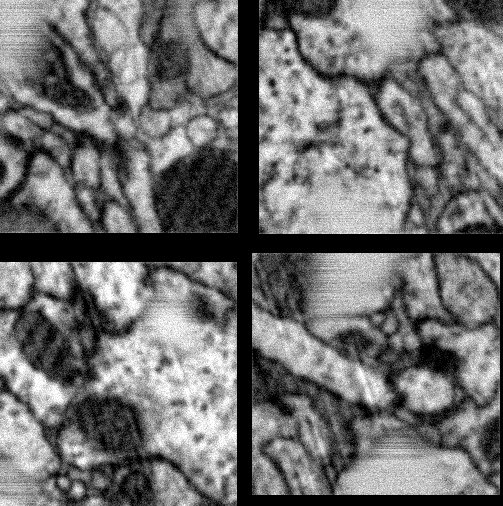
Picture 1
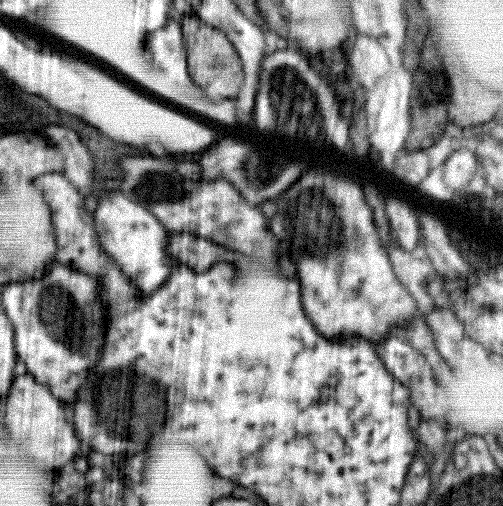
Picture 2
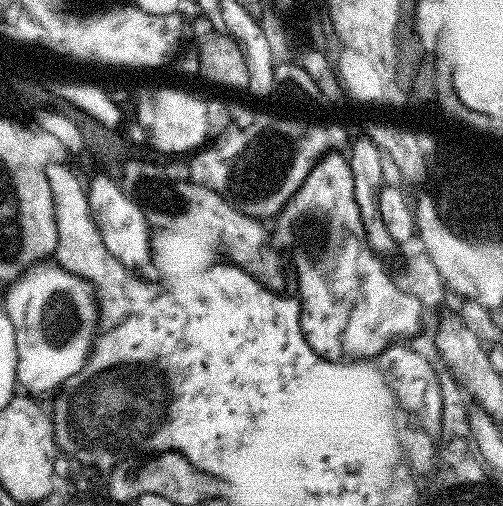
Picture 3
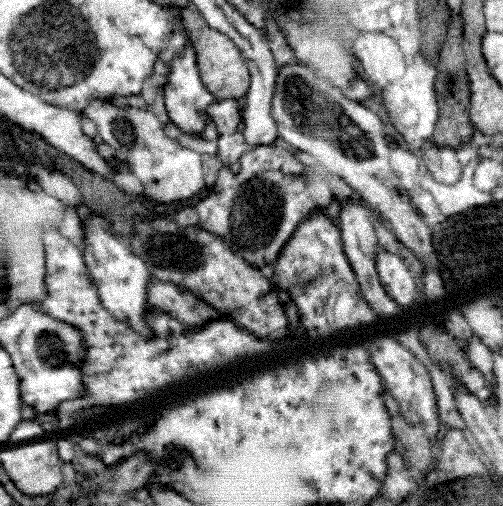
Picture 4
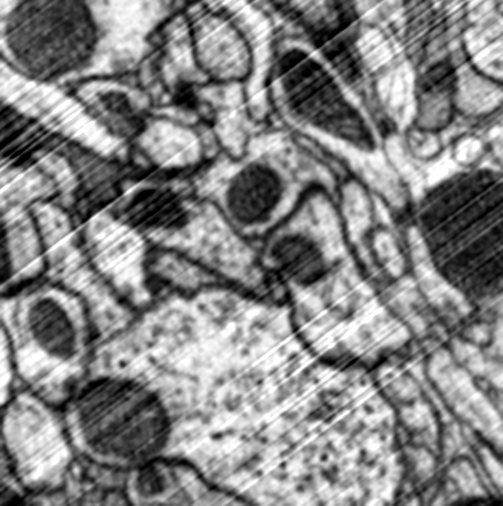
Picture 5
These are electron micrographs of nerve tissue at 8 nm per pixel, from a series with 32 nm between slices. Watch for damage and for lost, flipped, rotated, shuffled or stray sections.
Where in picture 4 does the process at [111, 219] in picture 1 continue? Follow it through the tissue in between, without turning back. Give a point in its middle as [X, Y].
[398, 282]

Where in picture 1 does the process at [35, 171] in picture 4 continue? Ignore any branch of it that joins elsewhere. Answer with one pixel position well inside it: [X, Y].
[315, 435]

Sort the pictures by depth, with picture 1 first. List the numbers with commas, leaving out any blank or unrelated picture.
1, 2, 5, 3, 4

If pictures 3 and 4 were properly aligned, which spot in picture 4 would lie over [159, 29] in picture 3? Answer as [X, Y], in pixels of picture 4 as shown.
[154, 14]

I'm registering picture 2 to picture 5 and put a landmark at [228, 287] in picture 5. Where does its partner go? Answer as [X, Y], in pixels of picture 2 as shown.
[239, 262]

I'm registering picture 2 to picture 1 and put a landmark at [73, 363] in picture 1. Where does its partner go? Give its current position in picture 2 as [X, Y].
[95, 339]

